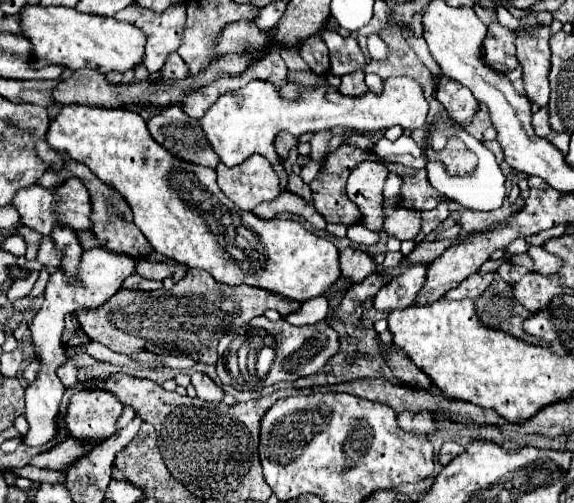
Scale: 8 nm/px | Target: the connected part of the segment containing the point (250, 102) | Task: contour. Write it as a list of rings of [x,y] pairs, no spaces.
[[[389,77],[383,81],[383,91],[377,95],[367,91],[365,95],[351,97],[341,95],[337,87],[299,87],[297,99],[287,99],[279,93],[273,83],[263,79],[253,79],[237,91],[227,91],[221,95],[209,111],[199,119],[205,141],[213,147],[219,161],[227,167],[235,167],[259,153],[268,159],[280,179],[280,191],[286,191],[287,173],[280,157],[273,148],[273,139],[279,131],[289,131],[299,137],[303,133],[335,131],[335,133],[373,133],[385,127],[399,125],[403,129],[425,127],[425,117],[429,113],[429,103],[423,97],[419,83],[409,77]]]

